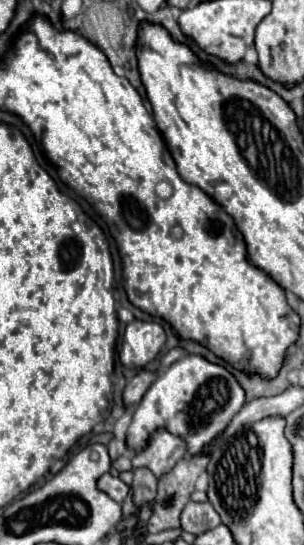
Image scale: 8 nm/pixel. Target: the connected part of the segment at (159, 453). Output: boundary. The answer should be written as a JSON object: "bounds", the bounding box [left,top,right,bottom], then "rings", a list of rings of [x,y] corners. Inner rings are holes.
{"bounds":[132,430,186,478],"rings":[[[158,430],[152,436],[152,442],[148,448],[132,458],[134,468],[150,468],[156,478],[162,478],[168,474],[176,462],[180,462],[186,454],[186,446],[180,438],[166,430]]]}

